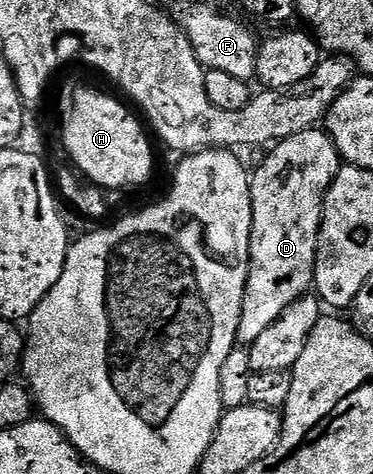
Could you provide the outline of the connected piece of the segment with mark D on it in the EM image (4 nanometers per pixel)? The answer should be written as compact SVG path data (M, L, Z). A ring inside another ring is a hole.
M322 129L296 133L292 137L282 140L280 143L273 144L272 150L274 150L274 152L272 152L258 168L253 168L250 177L250 200L252 201L250 268L248 269L248 277L246 278L244 301L242 302L240 325L238 326L238 343L242 345L259 342L259 340L262 339L264 329L268 329L268 325L272 325L272 321L276 321L276 317L280 317L280 313L284 313L284 309L288 309L288 305L292 305L292 301L296 301L299 297L307 294L307 292L313 288L314 266L316 265L316 253L318 252L318 234L320 233L320 225L322 224L322 206L326 200L326 191L332 185L332 181L338 176L338 168L340 166L340 156L336 149L336 145L330 140L330 136L326 134L325 130Z

